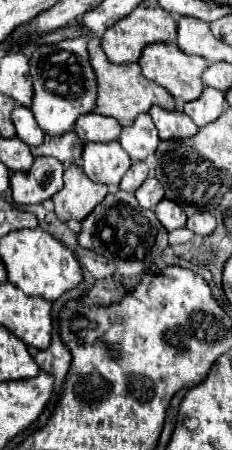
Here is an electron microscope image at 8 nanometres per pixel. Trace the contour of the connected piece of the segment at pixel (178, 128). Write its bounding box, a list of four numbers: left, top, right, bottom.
[149,106,199,140]

